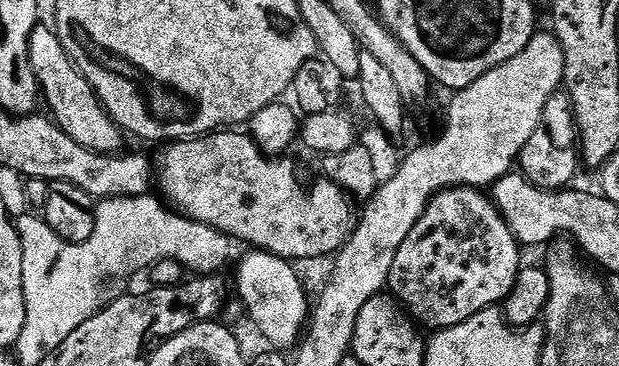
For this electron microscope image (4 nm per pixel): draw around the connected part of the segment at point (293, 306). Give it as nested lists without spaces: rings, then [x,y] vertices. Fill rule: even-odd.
[[[248,249],[248,254],[239,262],[239,298],[247,305],[247,314],[255,321],[255,326],[268,338],[270,345],[275,348],[294,347],[302,339],[305,327],[309,322],[309,298],[303,291],[303,282],[294,270],[292,263],[286,258],[279,258],[264,250]]]

